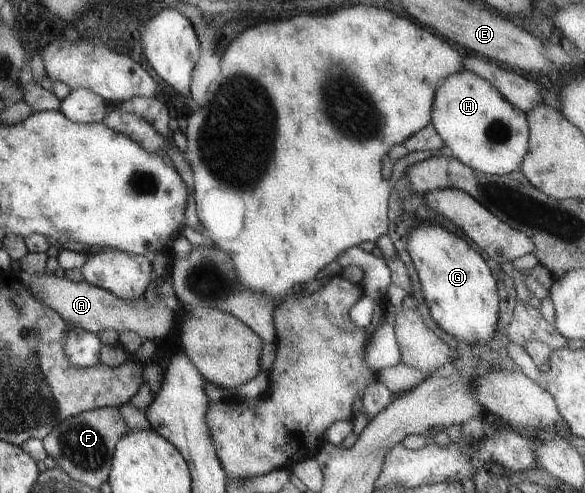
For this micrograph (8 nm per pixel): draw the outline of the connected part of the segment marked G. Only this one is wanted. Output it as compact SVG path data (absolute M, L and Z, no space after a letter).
M418 224L406 234L406 252L415 268L432 320L456 340L484 344L494 340L498 322L496 282L476 250L438 224Z

